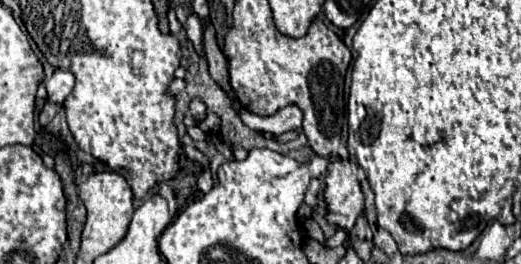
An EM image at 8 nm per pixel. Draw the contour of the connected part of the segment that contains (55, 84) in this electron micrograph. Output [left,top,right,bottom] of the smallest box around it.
[46,70,74,104]

